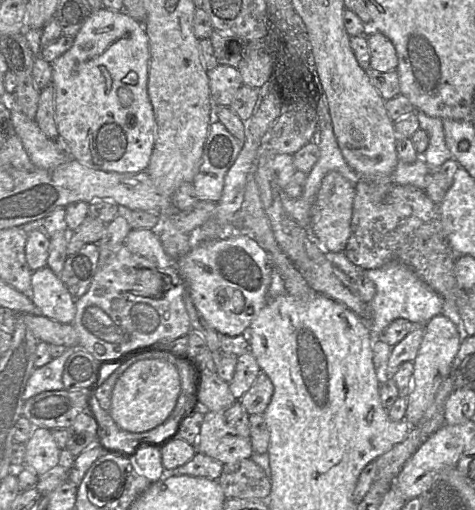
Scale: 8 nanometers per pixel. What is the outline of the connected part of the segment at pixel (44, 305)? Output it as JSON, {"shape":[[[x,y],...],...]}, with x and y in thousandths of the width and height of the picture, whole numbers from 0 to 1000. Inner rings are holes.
{"shape":[[[105,524],[67,533],[63,582],[86,618],[133,635],[154,635],[160,586]]]}

